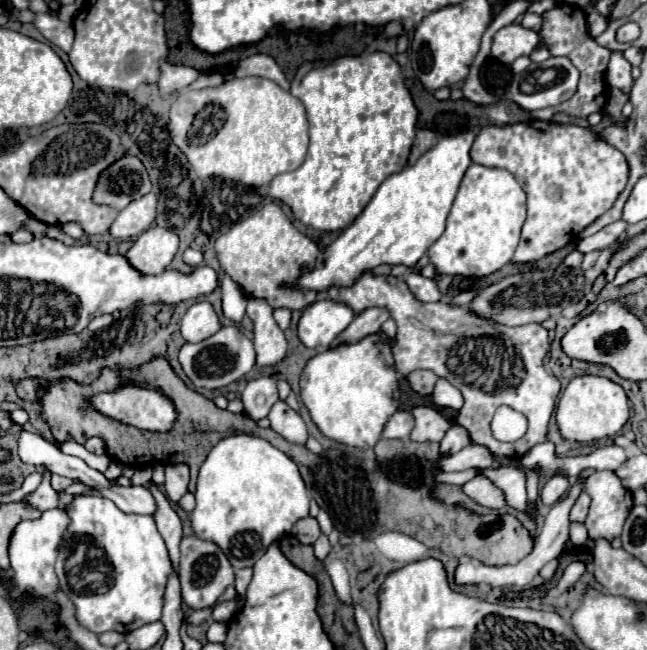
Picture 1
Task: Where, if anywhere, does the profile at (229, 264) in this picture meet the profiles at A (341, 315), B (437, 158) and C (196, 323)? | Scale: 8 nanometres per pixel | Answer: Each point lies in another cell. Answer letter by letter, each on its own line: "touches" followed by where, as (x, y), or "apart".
A: touches (309, 304)
B: touches (308, 269)
C: apart

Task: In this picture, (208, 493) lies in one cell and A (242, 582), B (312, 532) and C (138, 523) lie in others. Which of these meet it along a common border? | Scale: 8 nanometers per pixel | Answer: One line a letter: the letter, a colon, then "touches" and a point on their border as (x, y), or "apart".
A: touches (244, 568)
B: touches (296, 522)
C: apart

